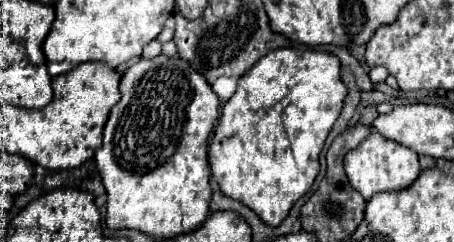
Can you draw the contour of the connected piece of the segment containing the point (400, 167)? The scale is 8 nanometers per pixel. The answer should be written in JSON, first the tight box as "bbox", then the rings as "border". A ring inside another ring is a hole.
{"bbox":[344,134,420,200],"border":[[[370,134],[360,142],[358,148],[354,148],[346,158],[344,158],[344,168],[348,174],[350,184],[366,198],[370,200],[372,194],[376,192],[392,192],[392,190],[402,190],[408,188],[420,174],[420,164],[418,164],[418,154],[412,152],[406,146],[394,144],[394,140],[384,140],[380,134]]]}

